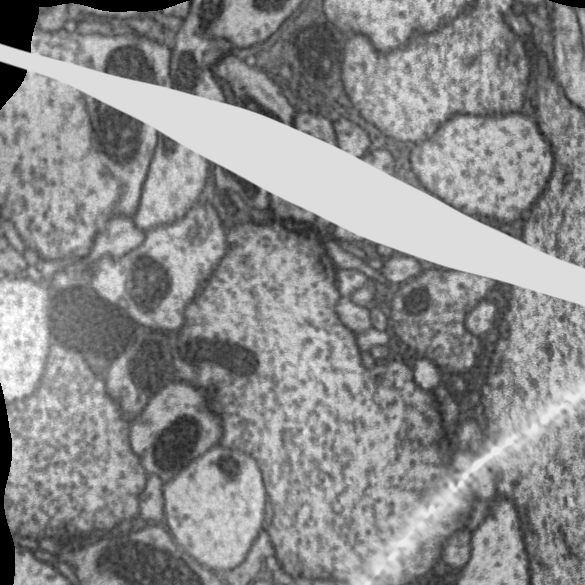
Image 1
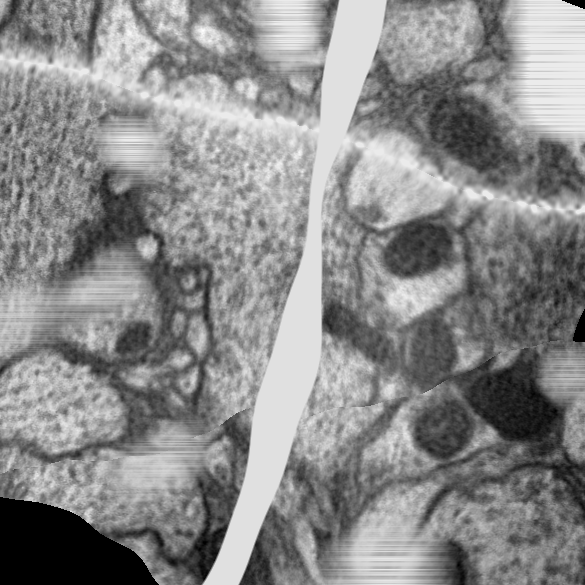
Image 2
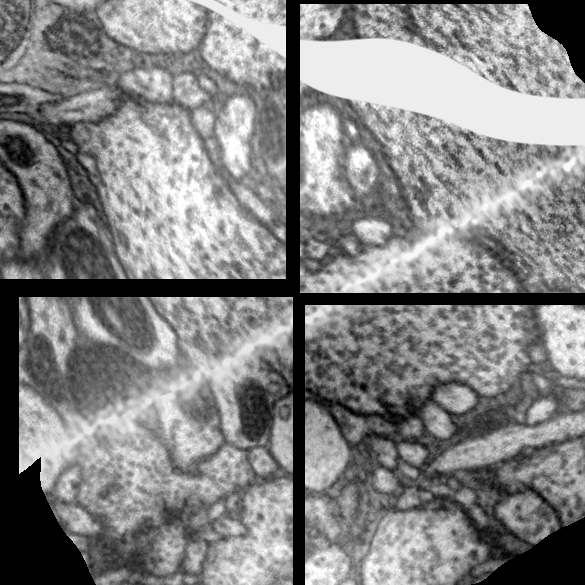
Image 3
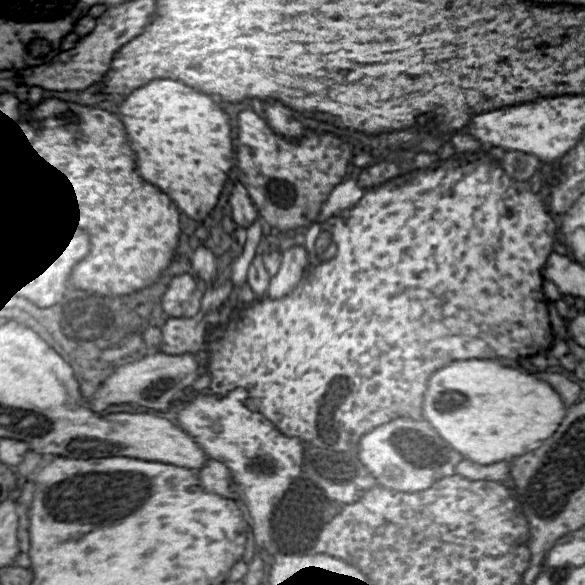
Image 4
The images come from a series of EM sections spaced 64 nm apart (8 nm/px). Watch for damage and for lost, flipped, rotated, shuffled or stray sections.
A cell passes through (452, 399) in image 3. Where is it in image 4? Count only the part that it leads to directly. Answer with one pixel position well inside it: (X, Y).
(569, 276)

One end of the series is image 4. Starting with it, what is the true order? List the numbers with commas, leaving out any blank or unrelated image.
4, 1, 2, 3

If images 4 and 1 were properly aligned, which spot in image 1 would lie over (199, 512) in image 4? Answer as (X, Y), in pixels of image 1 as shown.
(88, 208)

